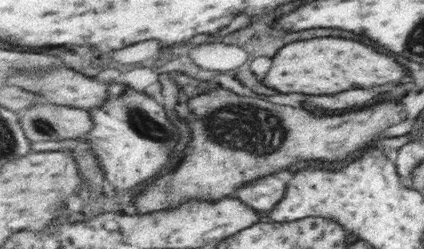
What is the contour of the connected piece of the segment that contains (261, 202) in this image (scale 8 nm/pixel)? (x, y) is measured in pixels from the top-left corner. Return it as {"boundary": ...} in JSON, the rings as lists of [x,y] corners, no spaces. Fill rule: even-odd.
{"boundary":[[[274,175],[248,183],[236,191],[238,199],[250,203],[250,207],[260,211],[272,211],[278,205],[278,201],[284,197],[284,193],[286,193],[286,181]]]}

